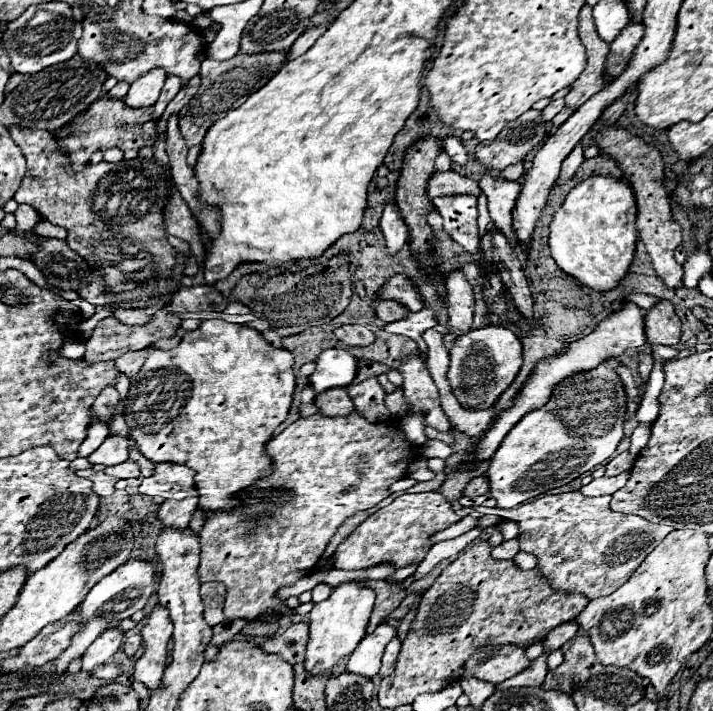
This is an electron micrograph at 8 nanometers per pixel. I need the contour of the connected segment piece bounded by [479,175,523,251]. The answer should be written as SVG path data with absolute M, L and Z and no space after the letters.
M483 175L479 181L479 187L487 195L487 207L495 229L503 233L513 247L523 251L523 245L519 243L513 229L513 209L521 193L521 185L523 181L503 181L491 175Z

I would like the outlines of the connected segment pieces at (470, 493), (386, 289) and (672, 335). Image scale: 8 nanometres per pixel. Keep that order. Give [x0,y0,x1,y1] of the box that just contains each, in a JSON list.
[[465,475,489,497],[375,275,423,313],[645,301,681,345]]

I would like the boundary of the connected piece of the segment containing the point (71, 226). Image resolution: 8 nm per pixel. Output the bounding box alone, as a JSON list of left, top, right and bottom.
[9,125,173,325]

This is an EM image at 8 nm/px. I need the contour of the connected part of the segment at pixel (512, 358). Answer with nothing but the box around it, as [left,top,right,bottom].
[447,325,523,411]

